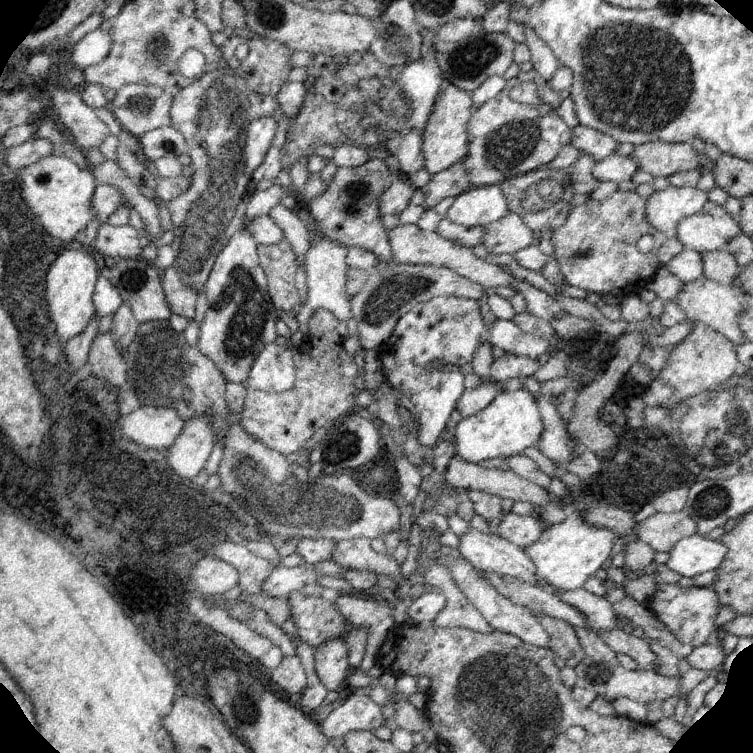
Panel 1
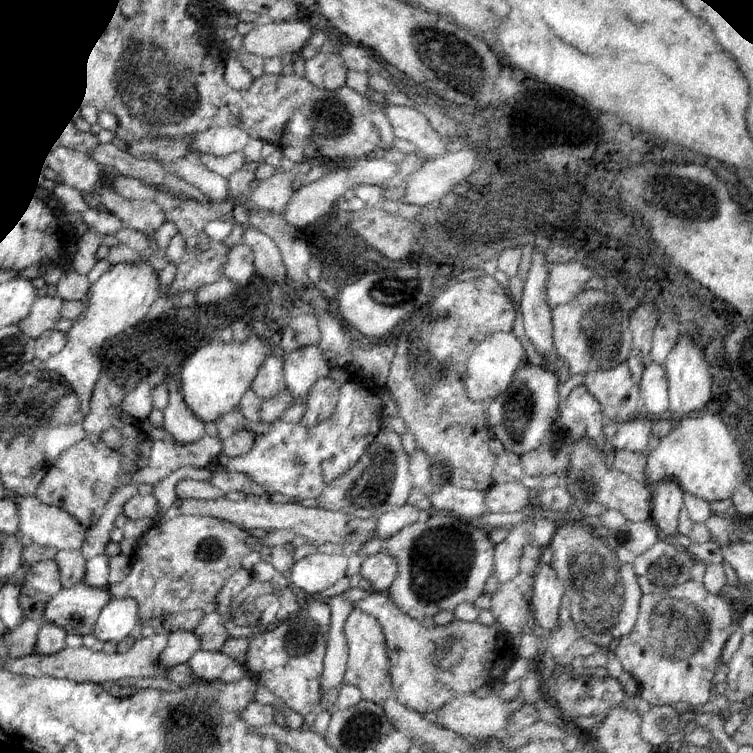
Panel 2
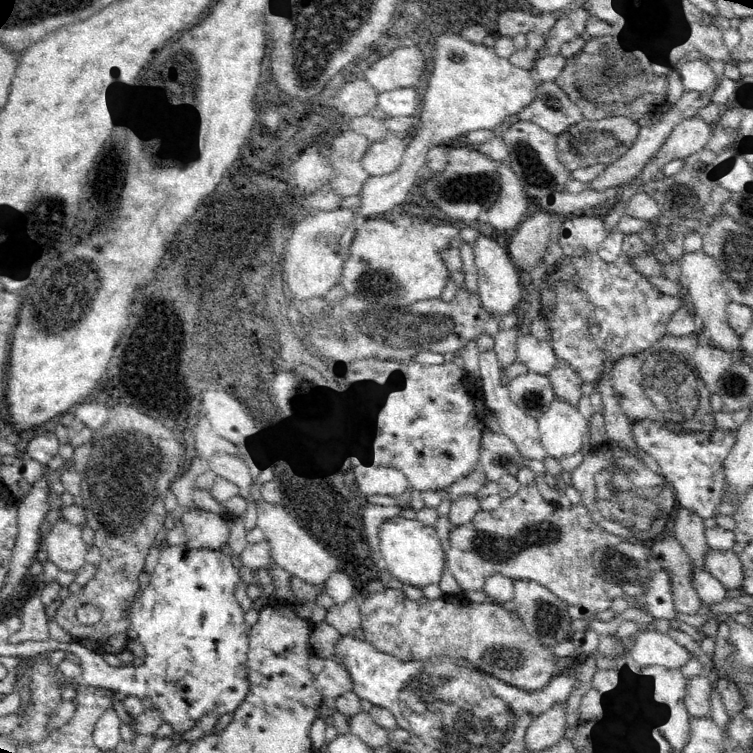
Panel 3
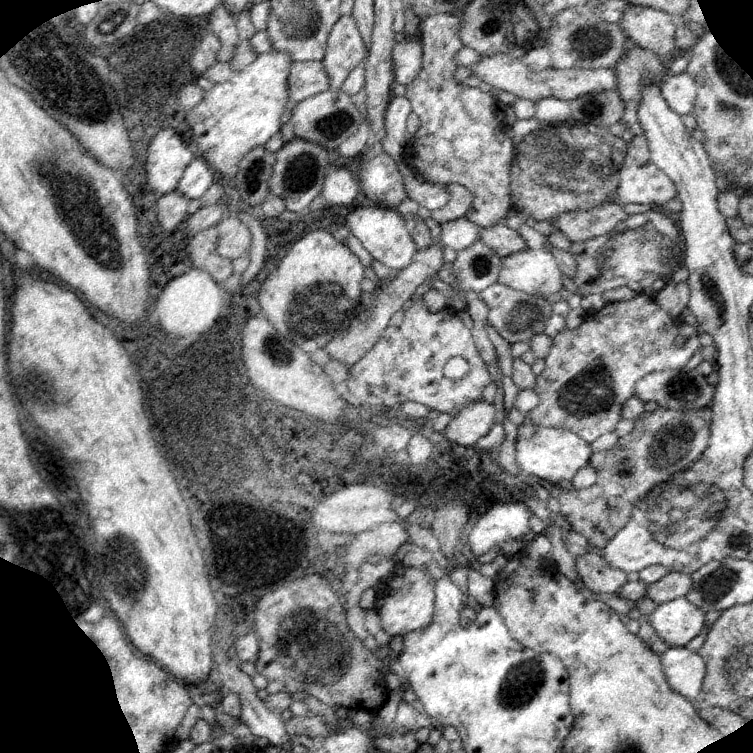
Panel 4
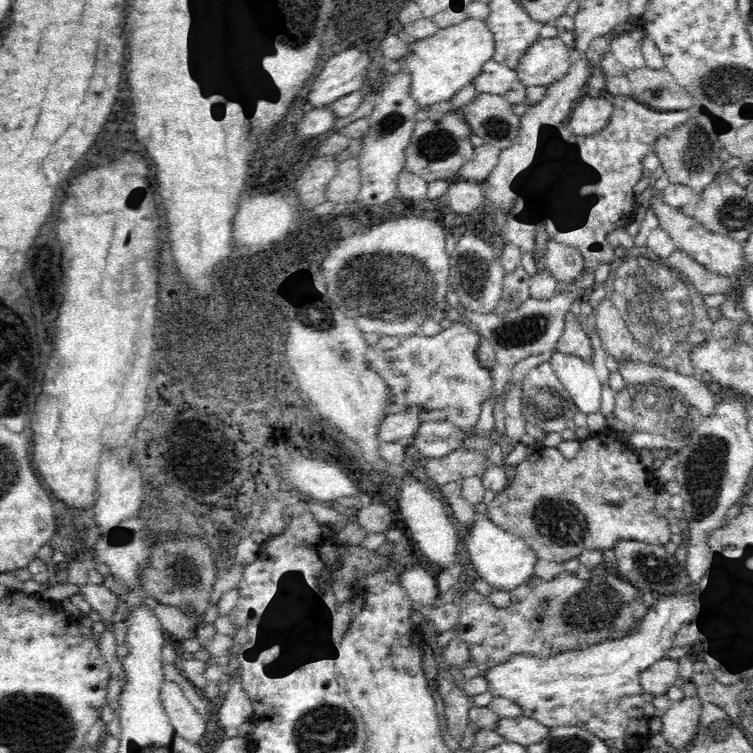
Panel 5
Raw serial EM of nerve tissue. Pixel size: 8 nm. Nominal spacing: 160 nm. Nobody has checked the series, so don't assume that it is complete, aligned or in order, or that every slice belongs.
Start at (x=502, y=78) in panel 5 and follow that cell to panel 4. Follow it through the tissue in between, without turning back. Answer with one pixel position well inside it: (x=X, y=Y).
(x=307, y=80)

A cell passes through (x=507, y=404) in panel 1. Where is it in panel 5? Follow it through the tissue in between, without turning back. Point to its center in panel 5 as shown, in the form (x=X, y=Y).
(x=505, y=561)

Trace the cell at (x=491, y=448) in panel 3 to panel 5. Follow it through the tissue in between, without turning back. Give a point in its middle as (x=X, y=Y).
(x=545, y=400)

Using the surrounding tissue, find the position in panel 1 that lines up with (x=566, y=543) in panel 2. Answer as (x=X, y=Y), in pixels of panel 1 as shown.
(x=236, y=172)

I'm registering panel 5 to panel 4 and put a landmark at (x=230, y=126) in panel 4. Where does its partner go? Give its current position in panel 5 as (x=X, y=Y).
(x=387, y=77)

